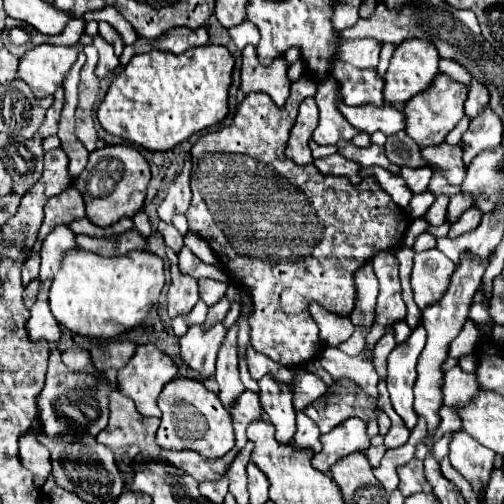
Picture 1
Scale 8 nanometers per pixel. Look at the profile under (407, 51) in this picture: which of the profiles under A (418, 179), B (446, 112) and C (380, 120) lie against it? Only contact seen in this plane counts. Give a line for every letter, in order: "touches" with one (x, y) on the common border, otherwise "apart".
A: apart
B: touches (421, 91)
C: touches (394, 105)

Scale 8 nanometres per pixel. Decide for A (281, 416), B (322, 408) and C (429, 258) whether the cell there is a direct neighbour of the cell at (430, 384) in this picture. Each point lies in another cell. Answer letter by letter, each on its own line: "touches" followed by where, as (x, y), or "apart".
A: apart
B: apart
C: touches (443, 291)

